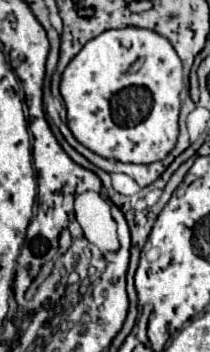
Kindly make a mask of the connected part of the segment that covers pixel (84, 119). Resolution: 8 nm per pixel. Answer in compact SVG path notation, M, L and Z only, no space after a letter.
M123 27L109 29L87 41L83 49L69 61L61 77L61 95L67 107L67 125L75 139L105 159L123 163L155 163L167 157L179 135L179 107L183 75L181 59L173 45L149 29Z

